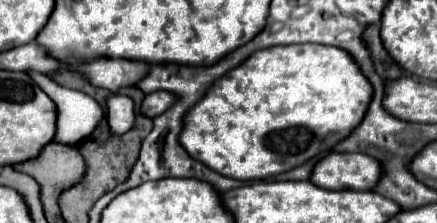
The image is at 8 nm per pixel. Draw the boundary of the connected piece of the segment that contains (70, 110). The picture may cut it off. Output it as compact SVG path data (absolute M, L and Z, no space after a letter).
M29 71L28 74L57 104L57 132L53 138L55 142L77 144L85 136L89 136L101 122L103 108L91 96L71 88L63 88L51 78L41 76L39 72Z

